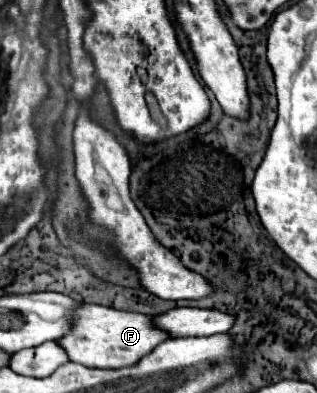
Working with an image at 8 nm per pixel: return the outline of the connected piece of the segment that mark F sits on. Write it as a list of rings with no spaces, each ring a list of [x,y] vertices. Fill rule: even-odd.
[[[84,305],[74,319],[74,327],[70,335],[64,335],[58,343],[70,355],[70,361],[98,367],[98,369],[122,369],[138,363],[146,357],[156,345],[170,339],[168,331],[162,331],[154,325],[152,315],[134,313],[134,311],[120,311],[114,307],[104,305]]]

